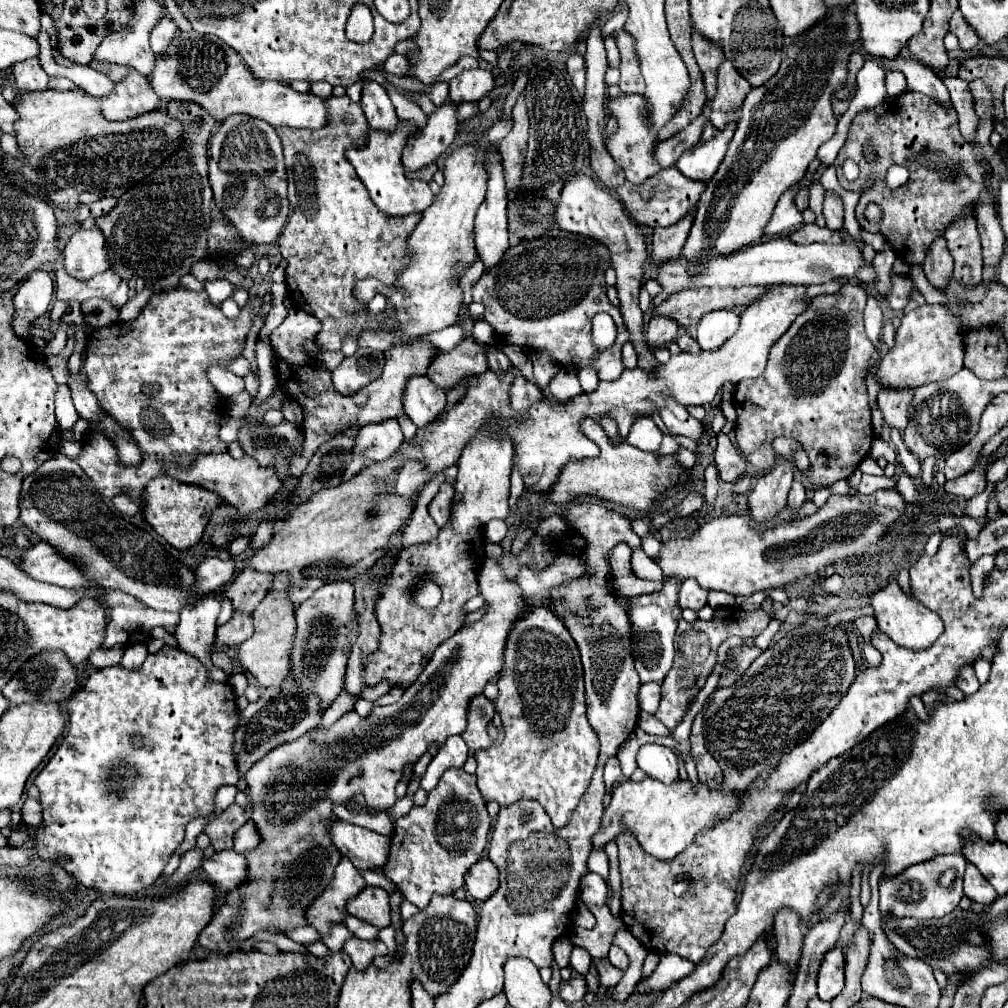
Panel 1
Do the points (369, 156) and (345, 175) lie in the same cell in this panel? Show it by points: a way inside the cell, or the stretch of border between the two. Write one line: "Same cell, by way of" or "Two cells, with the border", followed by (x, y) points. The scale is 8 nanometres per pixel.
Two cells, with the border (370, 129), (367, 145), (347, 150), (345, 156), (352, 164), (352, 167), (355, 168), (359, 180), (367, 188), (372, 203), (375, 203)

